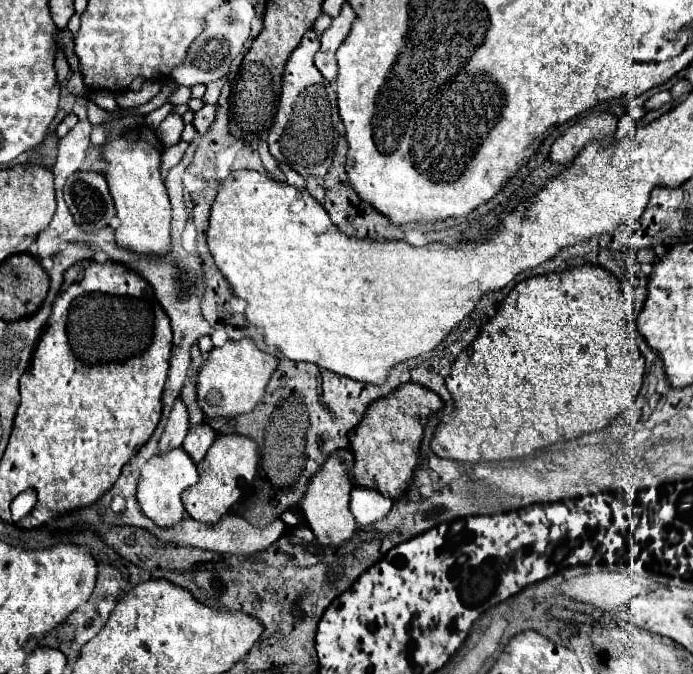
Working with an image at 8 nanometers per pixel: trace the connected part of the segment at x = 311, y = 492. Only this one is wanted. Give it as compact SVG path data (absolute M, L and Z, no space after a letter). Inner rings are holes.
M350 449L332 451L330 457L320 467L320 471L316 471L316 475L310 479L308 489L298 505L304 515L304 521L308 523L308 527L312 529L312 533L316 535L316 539L322 545L340 547L358 529L358 523L354 521L354 517L348 509L348 499L350 499L350 491L352 491L352 483L348 479L348 469L350 469L352 461L354 461L354 457L352 457Z

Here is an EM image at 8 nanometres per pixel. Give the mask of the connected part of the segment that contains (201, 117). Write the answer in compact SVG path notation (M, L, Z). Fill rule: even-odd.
M204 105L204 107L196 113L196 117L194 117L194 127L196 127L196 131L198 131L200 135L204 135L204 133L210 129L210 125L214 123L214 117L216 117L216 107L214 107L214 105Z

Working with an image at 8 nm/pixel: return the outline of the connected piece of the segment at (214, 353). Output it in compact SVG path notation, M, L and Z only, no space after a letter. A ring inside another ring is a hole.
M250 337L240 341L226 341L222 347L212 349L198 375L198 403L206 417L234 417L250 413L262 399L264 389L278 367L278 357L262 353Z

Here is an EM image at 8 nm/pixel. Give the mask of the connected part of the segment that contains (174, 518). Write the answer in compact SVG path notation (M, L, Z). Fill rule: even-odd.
M176 447L176 449L166 451L166 453L156 453L152 459L148 459L148 465L144 465L142 471L140 471L138 493L136 493L140 509L156 525L172 527L178 521L182 521L182 517L186 515L186 509L184 509L182 501L180 501L180 493L186 487L194 485L196 481L198 481L196 463L192 461L190 455L186 455L186 451L182 447Z

